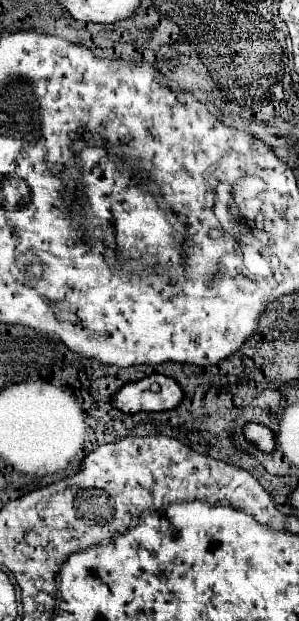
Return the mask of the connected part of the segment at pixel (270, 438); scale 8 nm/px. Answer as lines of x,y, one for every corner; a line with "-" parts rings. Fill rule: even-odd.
247,423
243,427
243,435
249,443
253,443
257,449
265,451
265,453
273,453
275,451
275,435
271,429
267,429
265,425
259,423

